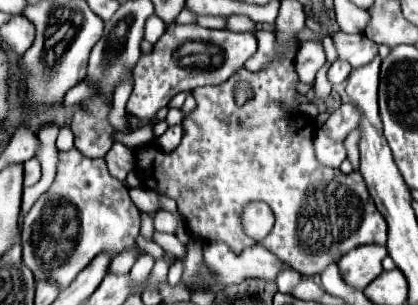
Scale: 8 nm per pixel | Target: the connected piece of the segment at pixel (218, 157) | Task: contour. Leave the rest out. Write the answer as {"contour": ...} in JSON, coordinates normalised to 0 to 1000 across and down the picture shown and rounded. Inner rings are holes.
{"contour":[[[675,174],[665,180],[656,200],[646,200],[641,220],[632,220],[627,233],[593,233],[593,226],[569,226],[569,239],[560,239],[545,266],[536,266],[531,279],[512,279],[512,285],[474,285],[464,292],[464,325],[469,325],[469,357],[459,370],[445,377],[440,390],[440,449],[435,449],[435,469],[407,495],[407,502],[392,502],[383,482],[373,475],[344,475],[344,482],[330,482],[321,515],[325,515],[325,574],[340,600],[344,620],[359,620],[378,639],[392,639],[392,646],[411,646],[426,659],[426,698],[440,711],[445,738],[450,738],[450,757],[464,784],[483,790],[483,797],[507,797],[507,790],[531,790],[541,797],[560,830],[574,830],[579,816],[589,810],[603,810],[608,803],[608,784],[598,784],[584,751],[579,751],[579,685],[584,672],[603,666],[603,659],[636,659],[646,672],[646,685],[656,692],[660,705],[660,731],[656,731],[656,751],[646,757],[646,770],[632,784],[632,810],[646,816],[656,836],[665,836],[675,856],[684,856],[699,882],[708,882],[718,902],[761,902],[770,895],[785,869],[813,856],[813,843],[823,843],[837,816],[847,810],[861,810],[861,803],[880,803],[880,797],[900,797],[900,803],[919,803],[923,797],[923,725],[909,711],[880,620],[876,620],[876,600],[866,600],[866,574],[861,567],[837,567],[837,574],[823,574],[813,554],[794,554],[794,548],[775,548],[761,534],[756,508],[732,489],[732,462],[751,462],[751,443],[756,443],[756,397],[727,370],[713,364],[713,298],[708,298],[708,279],[713,279],[713,239],[703,226],[703,187],[708,174]],[[569,266],[593,266],[603,285],[608,285],[608,325],[598,325],[593,338],[584,338],[579,351],[569,351],[560,338],[560,279]]]}

